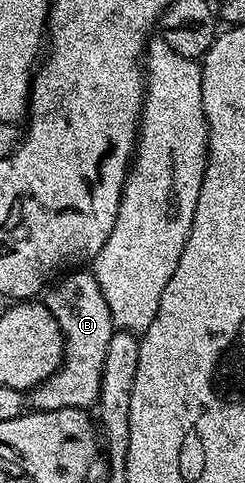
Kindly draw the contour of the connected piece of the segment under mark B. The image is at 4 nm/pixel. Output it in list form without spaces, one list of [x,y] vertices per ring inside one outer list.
[[[69,271],[48,286],[43,300],[63,331],[65,357],[48,379],[28,390],[28,404],[37,411],[88,410],[96,406],[99,399],[103,359],[107,359],[107,347],[115,331],[107,299],[103,299],[103,291],[99,291],[99,283],[93,278],[92,272]]]

